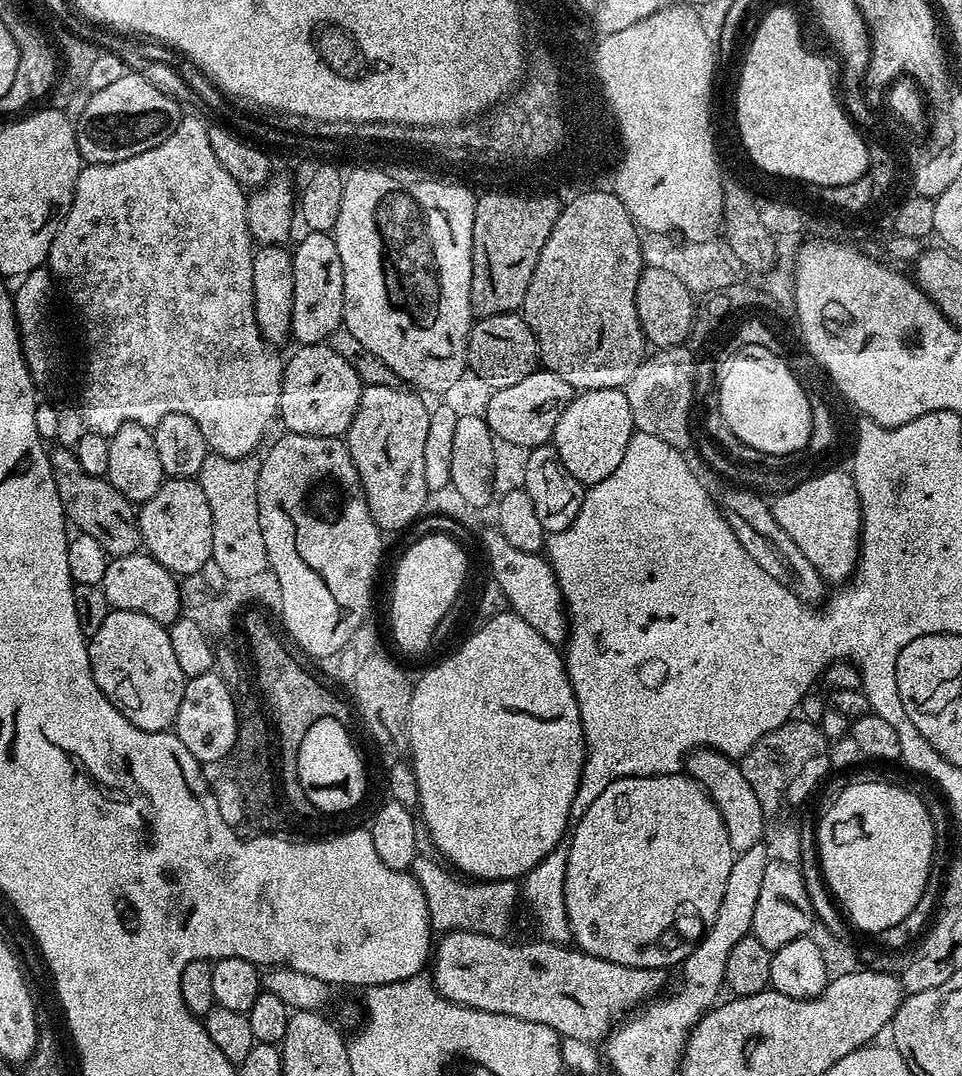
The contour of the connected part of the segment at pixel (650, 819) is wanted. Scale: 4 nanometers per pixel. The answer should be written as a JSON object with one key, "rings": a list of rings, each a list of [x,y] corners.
{"rings":[[[686,774],[623,776],[610,782],[610,786],[606,786],[606,790],[602,790],[602,794],[598,794],[598,798],[594,798],[594,802],[590,802],[587,810],[575,821],[567,844],[564,901],[568,915],[568,931],[571,939],[576,939],[574,944],[579,951],[602,958],[606,962],[614,962],[618,966],[669,970],[668,968],[674,967],[675,964],[676,967],[683,965],[687,956],[699,946],[708,929],[714,926],[714,918],[718,918],[718,910],[722,906],[722,894],[726,894],[726,878],[730,878],[734,853],[730,838],[726,834],[726,826],[722,822],[722,814],[717,810],[716,804],[708,797],[702,785],[691,780]]]}

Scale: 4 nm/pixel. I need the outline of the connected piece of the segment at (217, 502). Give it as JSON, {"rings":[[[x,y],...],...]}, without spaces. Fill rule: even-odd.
{"rings":[[[209,454],[198,477],[202,494],[210,502],[210,518],[214,538],[212,539],[211,563],[228,580],[244,582],[248,576],[269,570],[266,542],[262,542],[262,526],[258,518],[258,470],[260,460],[245,458],[235,460],[225,456]]]}

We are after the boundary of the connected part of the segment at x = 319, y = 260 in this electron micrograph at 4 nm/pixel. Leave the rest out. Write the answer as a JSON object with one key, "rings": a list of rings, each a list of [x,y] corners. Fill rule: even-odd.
{"rings":[[[326,232],[303,233],[292,252],[294,262],[294,310],[291,339],[297,345],[322,344],[344,322],[344,275],[338,258],[335,235]]]}

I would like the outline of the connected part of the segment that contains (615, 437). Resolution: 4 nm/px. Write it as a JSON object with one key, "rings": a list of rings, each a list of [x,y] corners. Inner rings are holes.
{"rings":[[[599,388],[573,395],[570,406],[566,406],[562,418],[558,418],[558,426],[554,426],[551,443],[562,466],[566,466],[580,484],[591,486],[618,470],[635,431],[634,414],[630,414],[630,402],[626,402],[623,388]]]}

